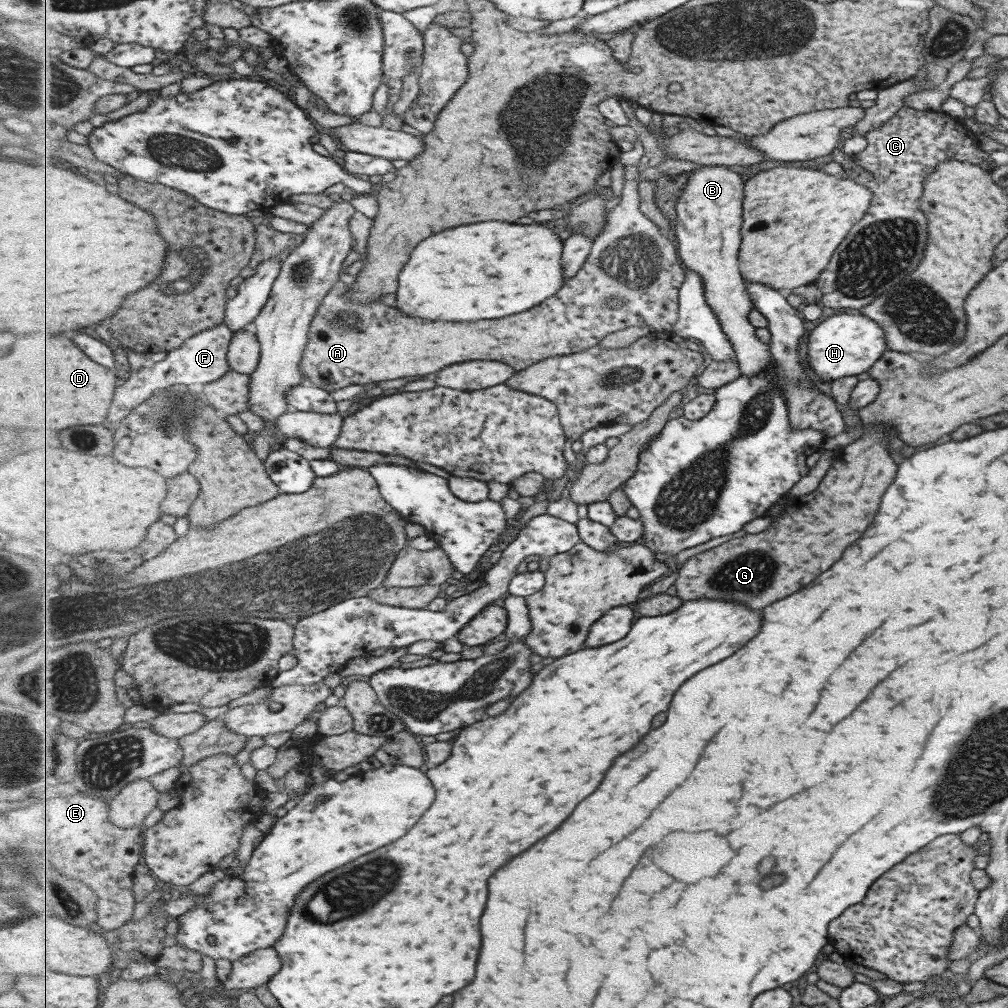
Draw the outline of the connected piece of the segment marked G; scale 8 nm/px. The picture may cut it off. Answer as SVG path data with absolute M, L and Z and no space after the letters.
M883 422L866 424L861 436L841 450L841 458L833 460L833 464L815 490L802 497L795 497L793 504L796 507L783 512L781 518L764 531L756 534L747 533L743 537L731 539L689 557L678 571L678 578L675 581L677 595L683 600L711 598L711 600L739 602L747 604L751 610L759 610L795 594L815 576L825 572L841 556L843 548L849 546L853 540L857 540L861 532L871 524L882 494L895 476L898 460L887 452L887 439L884 434L889 428L891 426Z

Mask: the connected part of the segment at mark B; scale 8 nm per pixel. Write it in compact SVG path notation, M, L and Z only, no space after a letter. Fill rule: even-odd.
M703 165L695 169L676 202L674 234L679 240L679 256L683 258L683 263L689 270L699 272L705 281L707 301L719 315L726 334L734 344L742 376L771 373L773 369L769 344L759 340L755 326L749 322L749 313L755 304L740 270L745 184L746 181L733 167Z

